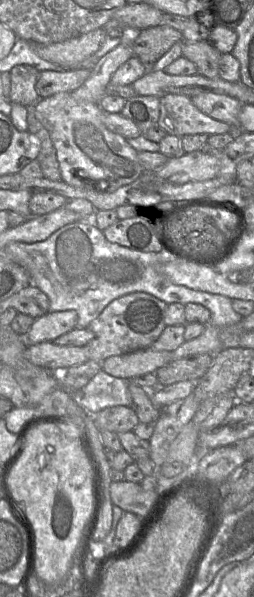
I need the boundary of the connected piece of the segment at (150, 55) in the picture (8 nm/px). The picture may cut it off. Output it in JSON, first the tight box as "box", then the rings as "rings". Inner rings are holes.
{"box":[133,23,182,67],"rings":[[[161,23],[140,30],[133,43],[133,53],[150,67],[182,39],[182,32]]]}

